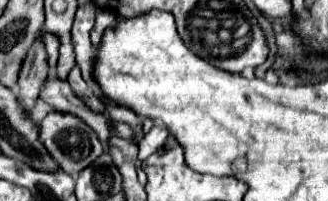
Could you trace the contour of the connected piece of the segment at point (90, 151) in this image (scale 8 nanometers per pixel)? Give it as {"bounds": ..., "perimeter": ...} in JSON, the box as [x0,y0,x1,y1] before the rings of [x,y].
{"bounds":[38,111,104,177],"perimeter":[[[58,111],[48,113],[38,123],[38,133],[40,133],[40,141],[44,143],[48,153],[54,157],[54,161],[58,161],[60,171],[64,171],[72,177],[76,177],[82,169],[92,165],[104,153],[104,145],[96,137],[96,133],[82,119],[78,119],[70,113],[58,113]]]}

